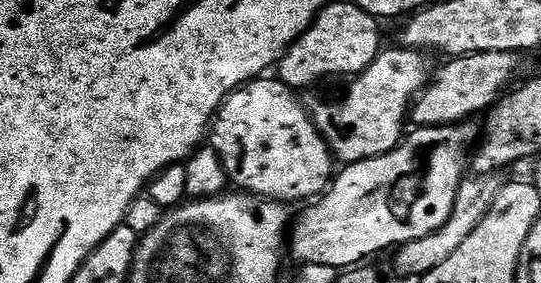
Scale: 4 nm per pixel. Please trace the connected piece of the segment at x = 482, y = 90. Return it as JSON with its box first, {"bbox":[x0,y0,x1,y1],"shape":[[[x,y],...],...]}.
{"bbox":[408,51,519,129],"shape":[[[512,51],[469,53],[447,60],[447,65],[439,69],[437,66],[425,89],[414,98],[408,114],[409,124],[420,129],[433,129],[439,125],[460,125],[467,119],[474,119],[470,117],[477,113],[485,114],[499,100],[500,94],[515,84],[518,61],[519,54]]]}

